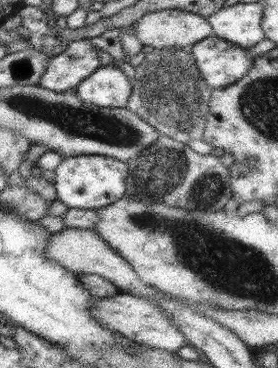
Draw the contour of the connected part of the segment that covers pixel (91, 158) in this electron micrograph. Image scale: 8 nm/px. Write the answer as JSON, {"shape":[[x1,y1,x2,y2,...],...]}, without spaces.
{"shape":[[97,154,71,156,54,170,56,197,69,209,97,210,117,202,127,190,128,163]]}

